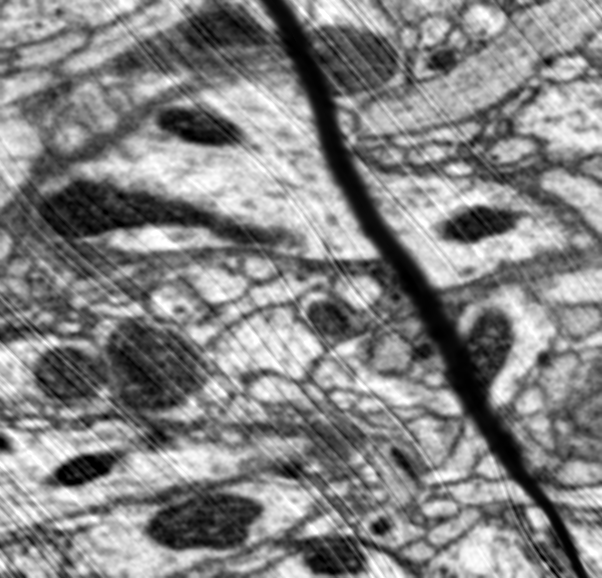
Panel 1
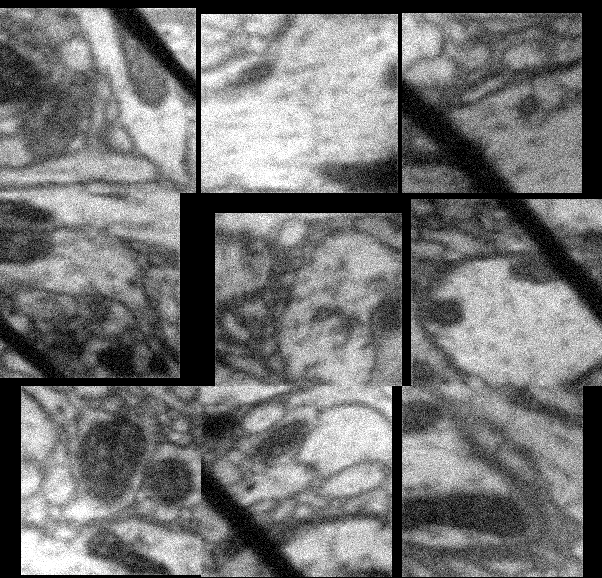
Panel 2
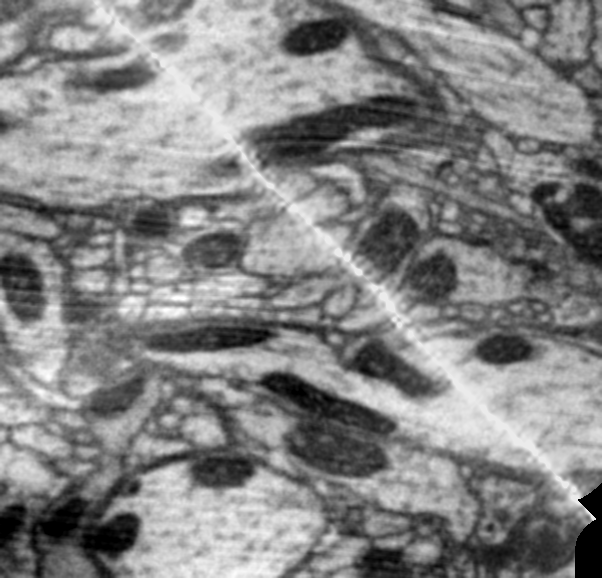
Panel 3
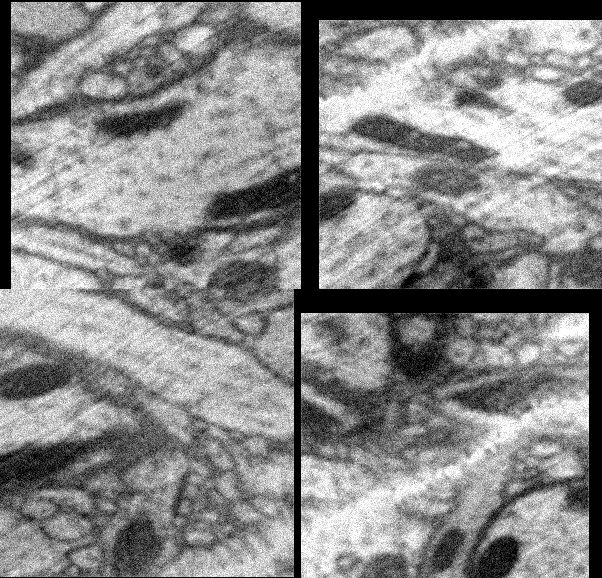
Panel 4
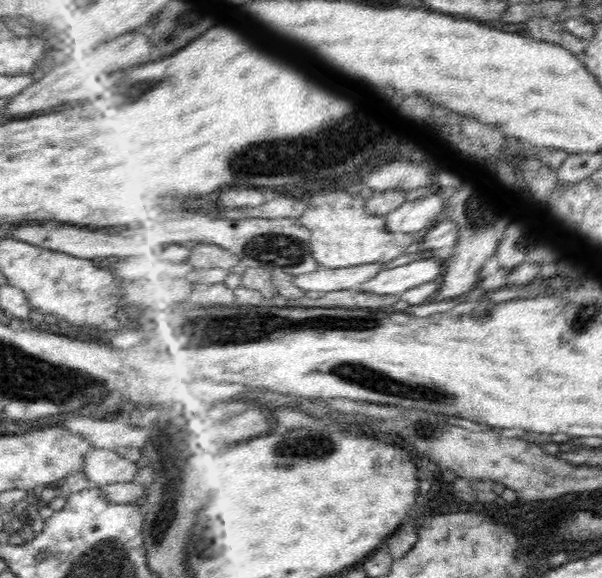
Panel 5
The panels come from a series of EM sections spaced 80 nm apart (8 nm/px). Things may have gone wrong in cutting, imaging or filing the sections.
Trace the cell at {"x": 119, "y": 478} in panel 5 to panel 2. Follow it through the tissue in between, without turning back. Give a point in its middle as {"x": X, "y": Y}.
{"x": 383, "y": 229}

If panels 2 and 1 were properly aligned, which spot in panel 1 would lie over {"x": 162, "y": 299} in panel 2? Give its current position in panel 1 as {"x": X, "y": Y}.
{"x": 42, "y": 571}

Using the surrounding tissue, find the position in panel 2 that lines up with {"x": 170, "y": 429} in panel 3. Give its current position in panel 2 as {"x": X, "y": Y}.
{"x": 496, "y": 226}

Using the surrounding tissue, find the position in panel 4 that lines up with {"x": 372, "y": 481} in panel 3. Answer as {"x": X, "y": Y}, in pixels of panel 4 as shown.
{"x": 468, "y": 201}

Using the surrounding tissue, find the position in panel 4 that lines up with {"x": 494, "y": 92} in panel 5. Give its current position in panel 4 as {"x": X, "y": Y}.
{"x": 169, "y": 379}

